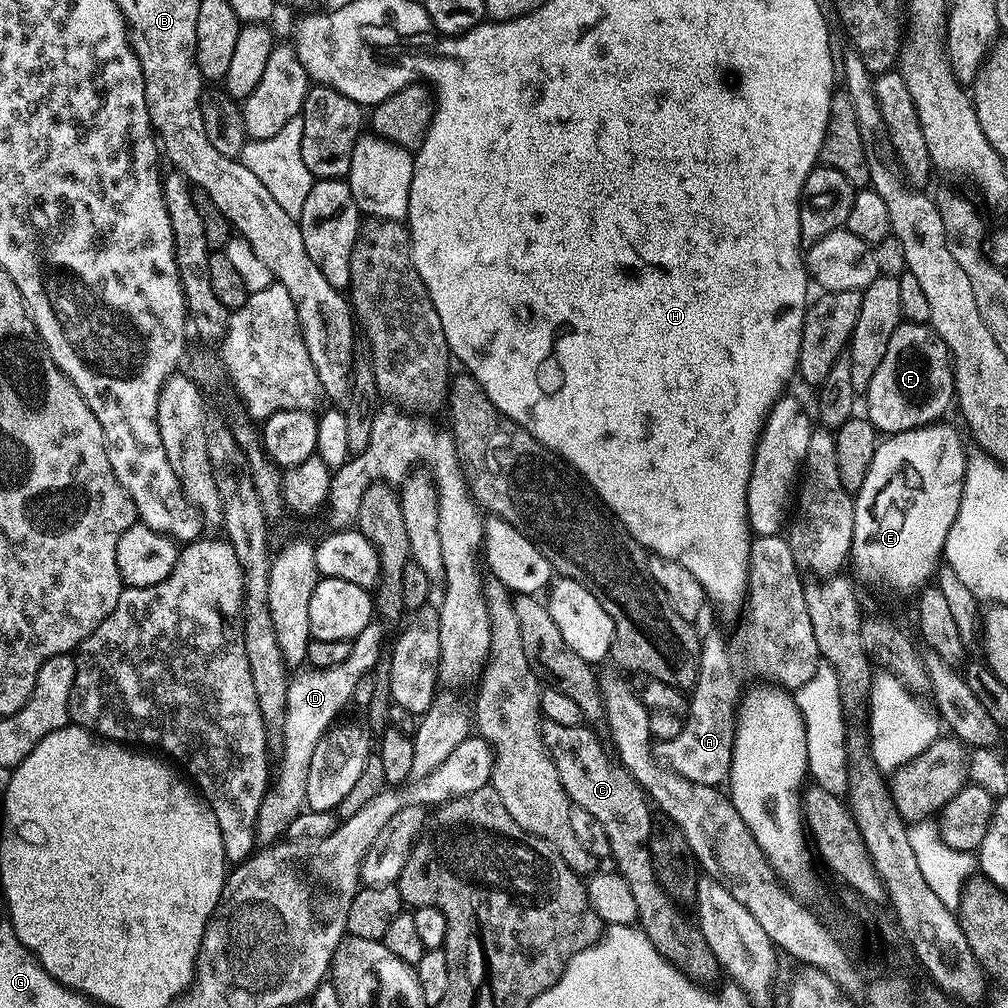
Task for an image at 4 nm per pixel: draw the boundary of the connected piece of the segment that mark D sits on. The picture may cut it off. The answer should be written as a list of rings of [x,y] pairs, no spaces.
[[[373,622],[352,641],[350,654],[338,666],[329,668],[312,668],[301,676],[291,677],[286,694],[286,718],[282,735],[284,735],[284,754],[280,760],[280,774],[275,775],[274,790],[264,794],[264,801],[258,810],[256,835],[261,845],[267,846],[279,841],[287,833],[290,822],[305,807],[306,774],[310,770],[310,757],[314,755],[314,746],[333,727],[336,715],[352,704],[354,686],[358,678],[369,675],[372,667],[380,660],[380,651],[384,648],[384,628],[380,622]]]

